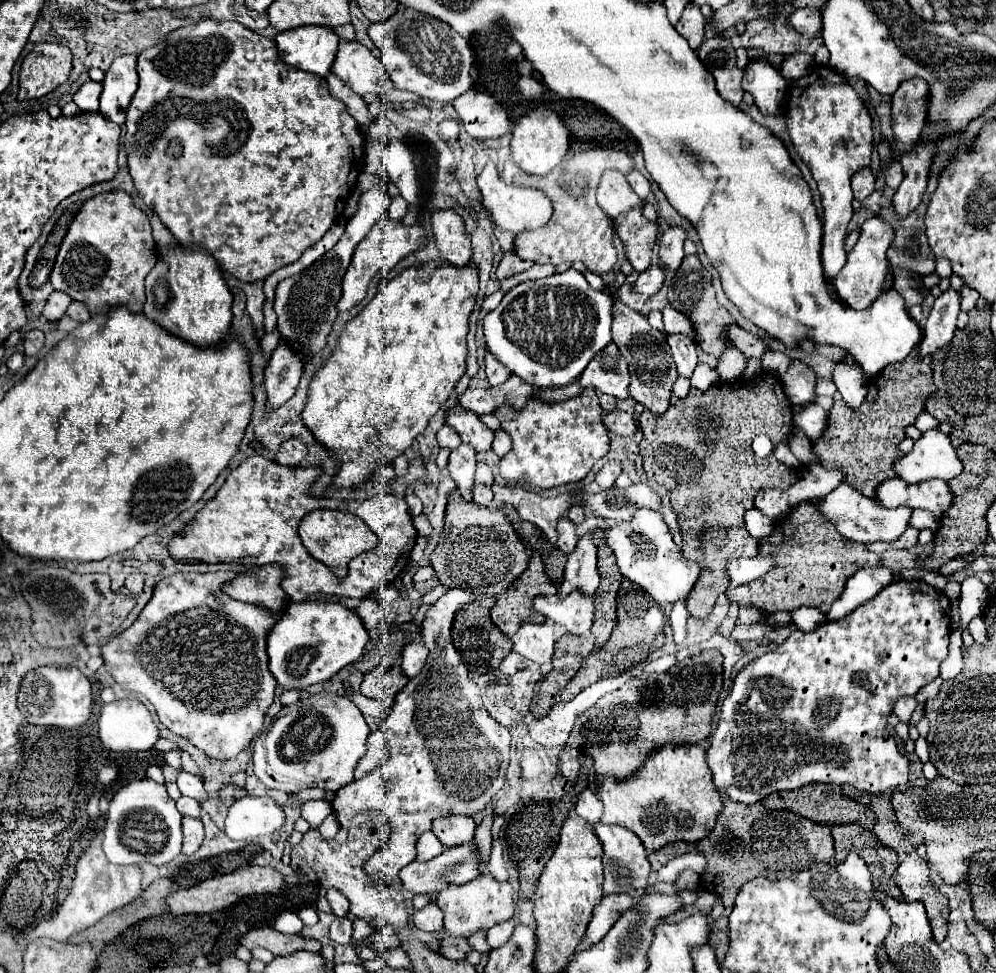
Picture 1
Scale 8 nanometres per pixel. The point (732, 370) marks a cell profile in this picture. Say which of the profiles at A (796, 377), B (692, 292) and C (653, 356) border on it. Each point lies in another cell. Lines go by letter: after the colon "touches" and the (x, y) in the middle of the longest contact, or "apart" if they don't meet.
A: apart
B: touches (723, 352)
C: apart

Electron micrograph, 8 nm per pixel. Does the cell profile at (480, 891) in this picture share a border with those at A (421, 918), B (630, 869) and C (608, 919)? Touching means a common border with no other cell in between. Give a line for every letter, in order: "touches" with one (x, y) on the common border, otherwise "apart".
A: touches (442, 912)
B: apart
C: apart

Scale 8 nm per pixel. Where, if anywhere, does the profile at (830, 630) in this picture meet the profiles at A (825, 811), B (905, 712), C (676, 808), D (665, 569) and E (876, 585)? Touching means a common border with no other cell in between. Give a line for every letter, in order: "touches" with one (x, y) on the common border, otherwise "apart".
A: touches (801, 786)
B: touches (899, 698)
C: touches (711, 773)
D: apart
E: touches (861, 604)

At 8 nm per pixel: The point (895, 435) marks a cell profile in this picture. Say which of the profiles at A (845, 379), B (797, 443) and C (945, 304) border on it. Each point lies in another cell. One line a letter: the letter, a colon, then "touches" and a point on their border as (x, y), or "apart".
A: touches (861, 402)
B: touches (813, 452)
C: touches (923, 356)

